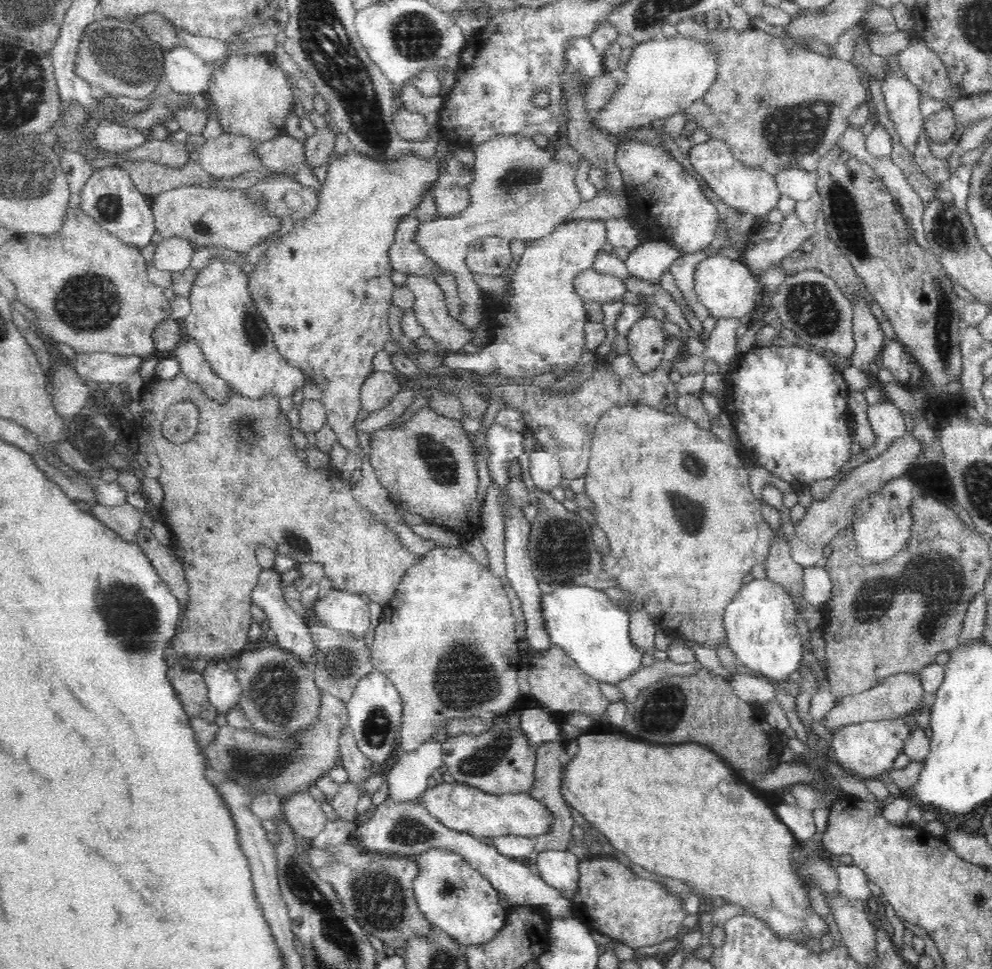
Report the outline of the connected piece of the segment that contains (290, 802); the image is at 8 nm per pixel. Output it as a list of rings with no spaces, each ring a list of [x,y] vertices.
[[[298,792],[285,799],[281,818],[304,844],[324,832],[328,822],[321,802],[308,792]]]

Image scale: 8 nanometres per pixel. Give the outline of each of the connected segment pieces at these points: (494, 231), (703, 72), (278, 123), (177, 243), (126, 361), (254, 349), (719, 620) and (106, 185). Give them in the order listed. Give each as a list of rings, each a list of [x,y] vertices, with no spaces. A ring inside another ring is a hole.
[[[511,135],[506,137],[499,137],[496,139],[491,139],[490,141],[477,144],[471,147],[473,152],[475,153],[475,165],[474,165],[474,173],[475,177],[472,181],[472,184],[469,186],[469,191],[471,195],[471,202],[469,206],[462,212],[456,214],[454,217],[441,217],[433,220],[432,222],[424,222],[420,223],[418,226],[418,232],[416,232],[416,243],[420,243],[422,245],[422,251],[428,255],[428,257],[434,259],[438,265],[443,268],[444,271],[451,272],[456,277],[457,282],[457,290],[459,292],[459,298],[462,300],[462,312],[460,312],[460,316],[456,318],[456,320],[463,326],[464,330],[468,332],[473,332],[479,328],[483,323],[483,308],[482,308],[482,297],[480,293],[480,287],[474,282],[473,274],[468,269],[468,265],[465,263],[465,256],[467,251],[468,243],[471,243],[474,239],[484,238],[484,237],[500,237],[507,238],[510,240],[518,239],[523,241],[529,240],[538,240],[539,238],[546,238],[553,230],[553,228],[558,224],[567,221],[567,217],[574,212],[578,206],[580,206],[580,202],[582,198],[580,197],[580,192],[575,184],[576,177],[576,167],[574,165],[570,165],[570,163],[558,164],[555,157],[552,156],[548,151],[540,148],[536,143],[531,139],[523,135]]]
[[[680,35],[670,39],[659,36],[635,45],[624,68],[626,81],[618,85],[603,107],[592,114],[592,127],[606,136],[651,127],[654,120],[665,120],[702,98],[714,82],[716,68],[711,46]]]
[[[234,55],[214,69],[206,93],[224,133],[242,135],[260,143],[284,134],[286,116],[296,101],[286,76],[267,56]]]
[[[180,235],[163,237],[163,240],[155,245],[152,264],[162,271],[171,273],[187,270],[195,249],[188,237]]]
[[[107,352],[76,353],[75,358],[70,360],[70,364],[78,371],[78,377],[85,382],[94,381],[98,384],[108,382],[127,386],[128,393],[135,401],[140,400],[143,388],[148,382],[142,378],[142,372],[140,372],[142,364],[147,358],[142,355],[114,355]]]
[[[219,256],[210,259],[209,264],[199,272],[198,279],[194,282],[188,297],[191,302],[191,311],[182,320],[184,335],[193,339],[211,369],[239,396],[254,401],[269,397],[276,401],[282,401],[282,398],[292,398],[296,392],[304,388],[307,378],[300,369],[288,365],[275,349],[273,336],[263,322],[263,318],[255,310],[254,303],[247,292],[247,270]]]
[[[626,403],[624,406],[609,408],[596,423],[591,440],[588,471],[584,478],[586,479],[585,493],[594,504],[591,512],[611,545],[611,556],[603,558],[604,567],[606,567],[606,571],[610,571],[612,575],[618,577],[616,588],[630,592],[631,600],[628,612],[642,612],[644,610],[656,620],[658,626],[677,629],[682,636],[686,636],[696,643],[708,645],[708,647],[724,646],[726,644],[725,632],[723,632],[724,610],[726,610],[726,606],[730,605],[730,602],[733,602],[733,598],[743,586],[742,578],[751,572],[754,565],[765,563],[771,544],[776,538],[774,530],[765,522],[760,500],[752,493],[748,472],[739,462],[735,447],[724,442],[720,444],[720,439],[712,431],[702,430],[693,420],[685,416],[668,414],[650,406]],[[720,450],[726,450],[728,458],[724,462],[720,460],[720,454],[722,454]],[[708,454],[712,454],[712,460],[718,460],[718,464],[706,466],[704,462],[710,460]]]
[[[117,166],[102,167],[93,171],[92,176],[84,183],[79,194],[82,210],[93,218],[104,230],[116,235],[125,243],[139,247],[140,249],[151,244],[150,239],[155,233],[155,216],[151,209],[151,203],[147,196],[131,185],[130,176]]]

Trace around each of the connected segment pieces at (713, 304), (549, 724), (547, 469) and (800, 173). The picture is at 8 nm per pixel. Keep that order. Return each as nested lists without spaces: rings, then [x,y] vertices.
[[[712,256],[701,260],[694,272],[694,290],[700,304],[711,312],[715,319],[742,318],[752,310],[759,287],[757,278],[740,259]]]
[[[532,704],[532,708],[526,708],[522,712],[518,728],[525,734],[530,751],[537,753],[540,744],[557,741],[556,738],[559,738],[561,729],[553,715],[553,711],[536,704]]]
[[[538,448],[529,454],[529,464],[528,474],[537,490],[552,493],[554,488],[560,487],[564,474],[555,454]]]
[[[786,168],[774,177],[781,194],[793,198],[796,203],[808,200],[816,190],[816,173],[799,168]]]

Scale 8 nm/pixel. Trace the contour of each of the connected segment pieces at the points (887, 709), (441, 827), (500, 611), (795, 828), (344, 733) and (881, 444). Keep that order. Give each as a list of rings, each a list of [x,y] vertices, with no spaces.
[[[896,674],[870,690],[838,700],[821,720],[821,724],[826,734],[834,736],[840,728],[850,724],[904,716],[917,705],[922,693],[924,692],[919,681],[919,674]]]
[[[387,795],[384,802],[374,808],[374,814],[368,818],[368,822],[357,825],[354,834],[358,845],[364,850],[378,854],[416,856],[429,852],[432,848],[457,854],[470,865],[470,868],[489,880],[495,892],[504,898],[507,910],[514,906],[534,906],[546,909],[552,917],[572,911],[571,901],[566,900],[553,886],[546,884],[537,870],[525,866],[519,859],[500,854],[494,845],[480,842],[479,838],[468,831],[446,827],[438,817],[424,807],[420,797],[394,801]]]
[[[463,547],[435,548],[419,557],[419,561],[407,570],[390,601],[383,607],[381,621],[375,628],[370,662],[374,669],[386,675],[402,701],[397,744],[399,758],[402,752],[410,752],[436,735],[451,718],[478,717],[482,712],[496,715],[510,712],[522,696],[516,674],[523,665],[514,632],[516,620],[499,577],[472,559]]]
[[[786,802],[779,804],[775,813],[780,817],[782,823],[790,827],[794,837],[799,843],[804,843],[817,836],[816,821],[814,821],[813,812],[800,807],[796,804],[792,806]]]
[[[349,726],[344,727],[338,737],[338,747],[341,756],[340,764],[347,770],[350,782],[362,784],[372,773],[372,765],[358,749],[353,733]]]
[[[880,400],[879,403],[869,406],[867,418],[876,435],[876,442],[870,450],[859,456],[851,454],[850,462],[840,469],[840,473],[846,474],[847,471],[854,470],[869,458],[878,456],[895,438],[905,435],[908,432],[908,426],[906,426],[907,419],[906,416],[904,417],[904,413],[892,401],[883,402]]]

